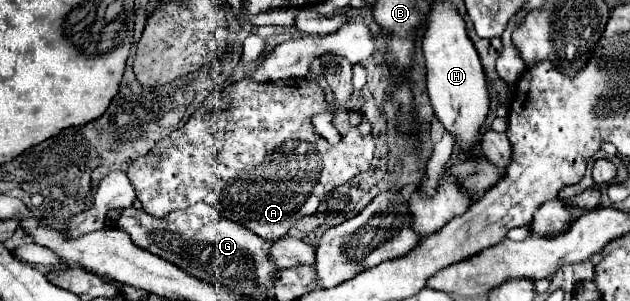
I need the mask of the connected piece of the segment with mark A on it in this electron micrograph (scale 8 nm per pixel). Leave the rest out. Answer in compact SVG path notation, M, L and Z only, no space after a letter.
M299 78L277 84L249 84L249 80L243 80L229 84L229 88L233 88L233 100L237 100L237 108L233 108L229 116L221 116L219 112L209 116L209 120L205 120L205 116L191 116L185 126L169 134L165 156L161 156L157 164L147 164L147 160L141 158L129 166L127 172L137 186L137 198L141 200L143 210L151 216L163 218L175 208L207 202L229 220L245 224L257 236L273 242L285 236L299 218L315 214L329 192L369 170L375 142L371 126L363 114L345 110L337 114L335 124L343 134L343 140L337 146L327 144L313 132L313 126L309 124L313 112L327 108L325 94L315 80Z

